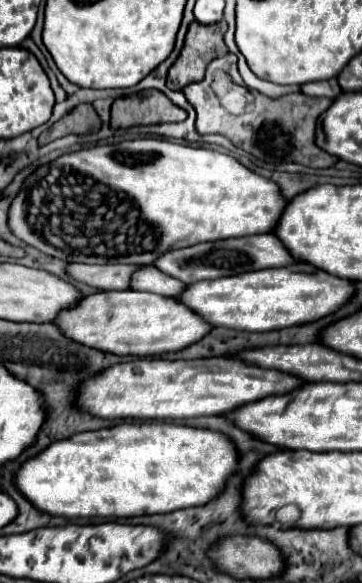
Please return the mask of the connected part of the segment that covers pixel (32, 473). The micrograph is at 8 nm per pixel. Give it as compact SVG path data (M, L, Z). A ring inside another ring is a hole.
M122 422L50 444L16 472L20 492L42 512L66 518L128 518L204 506L238 472L240 452L222 432L168 422Z

